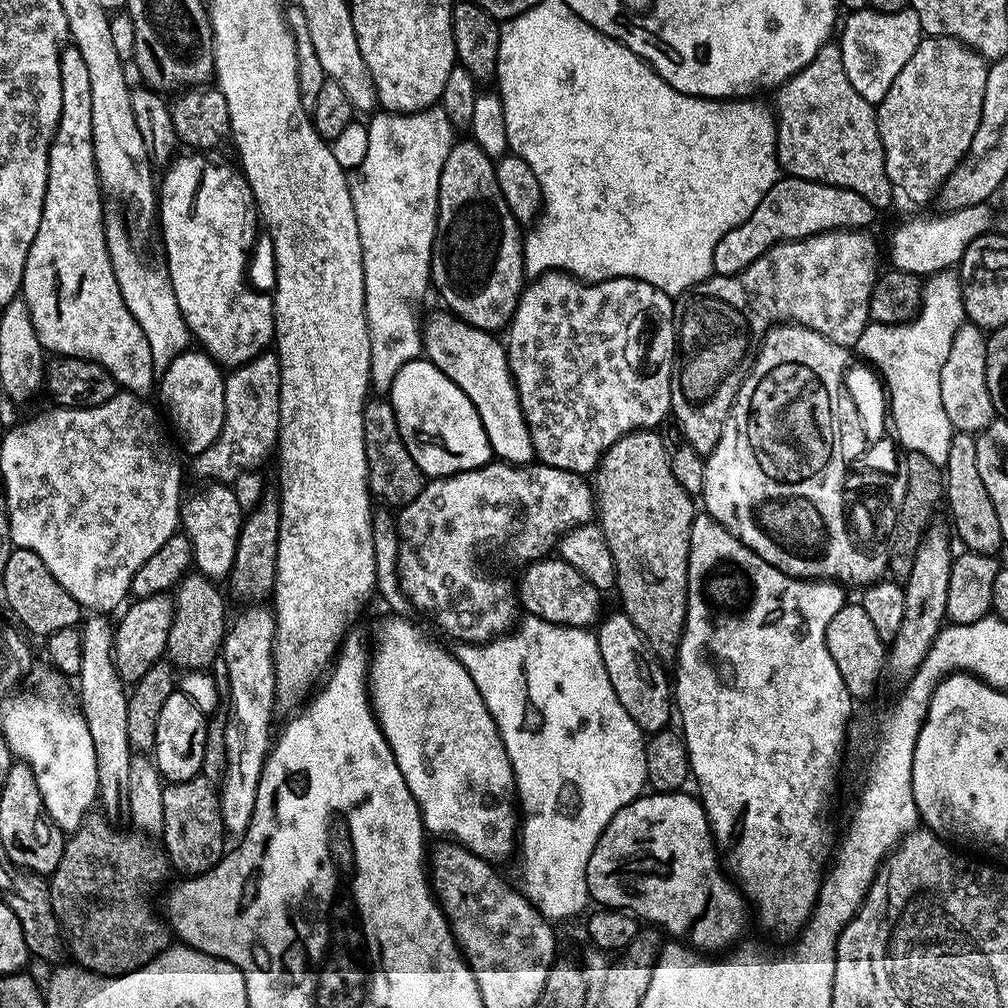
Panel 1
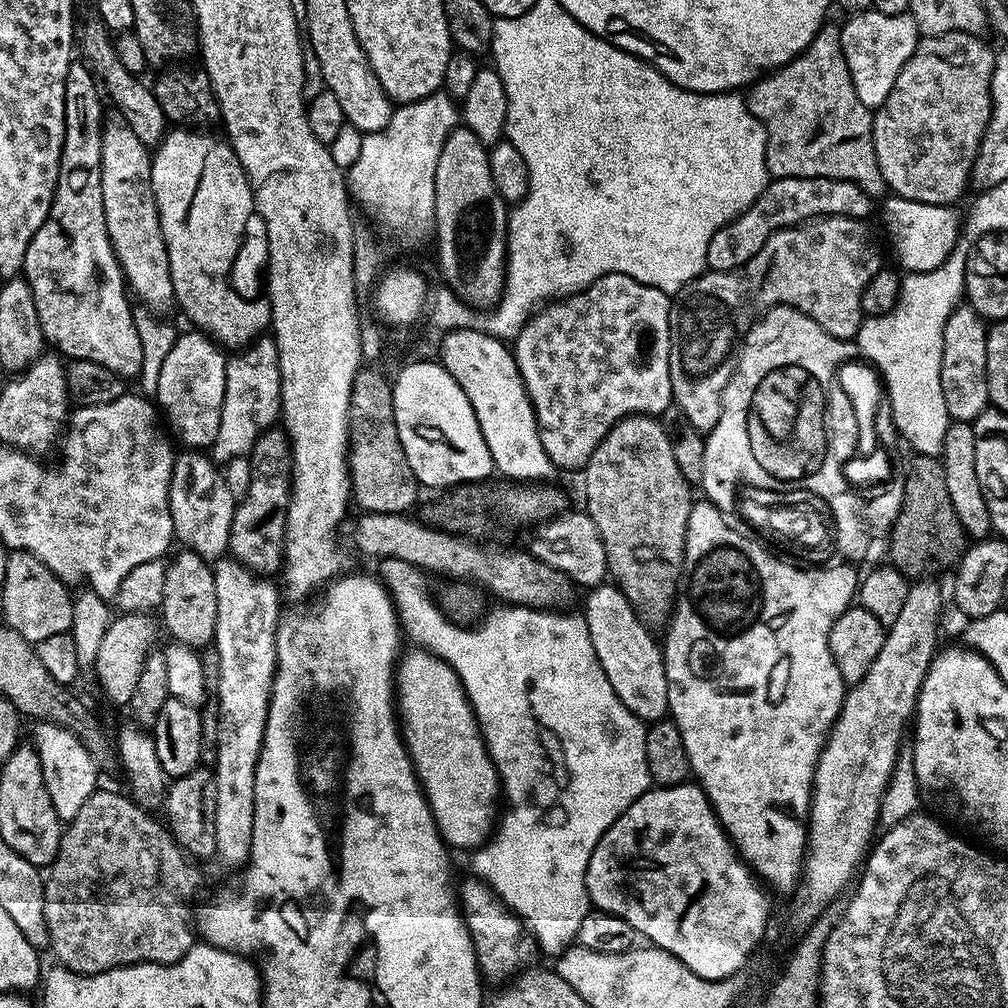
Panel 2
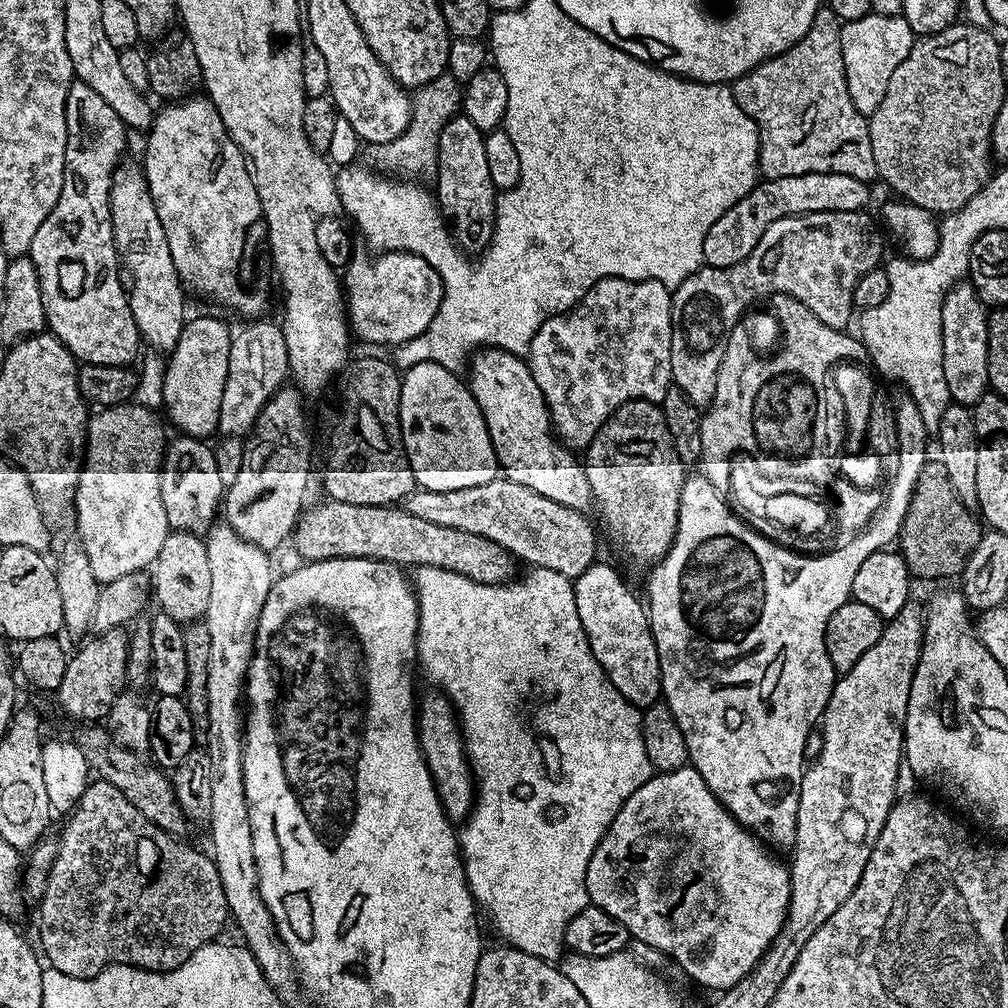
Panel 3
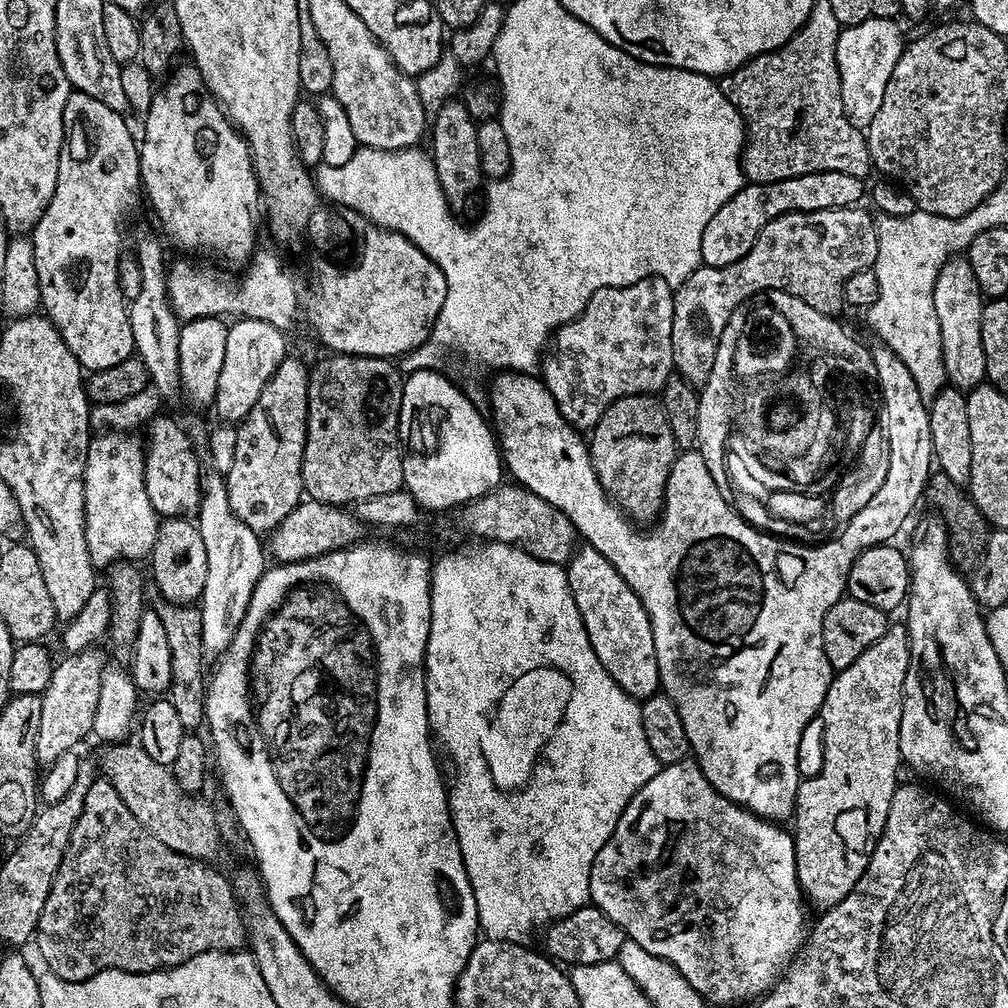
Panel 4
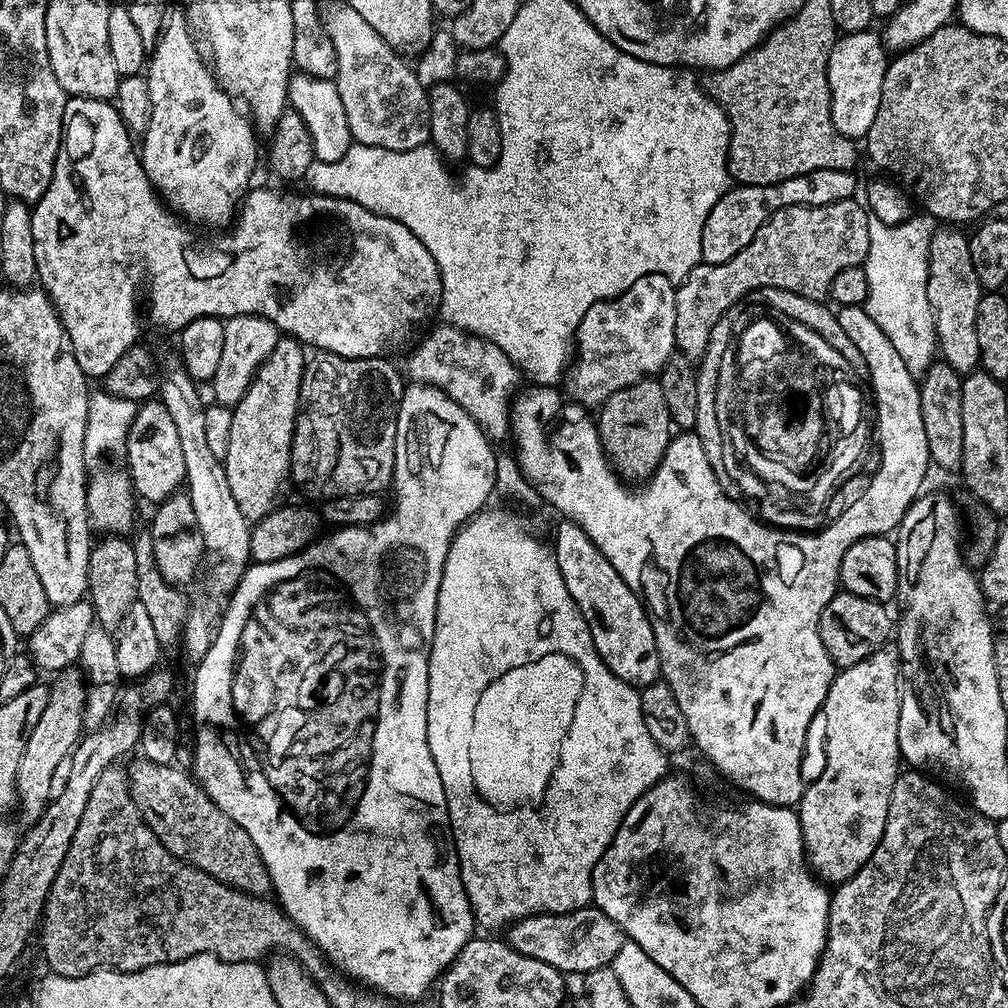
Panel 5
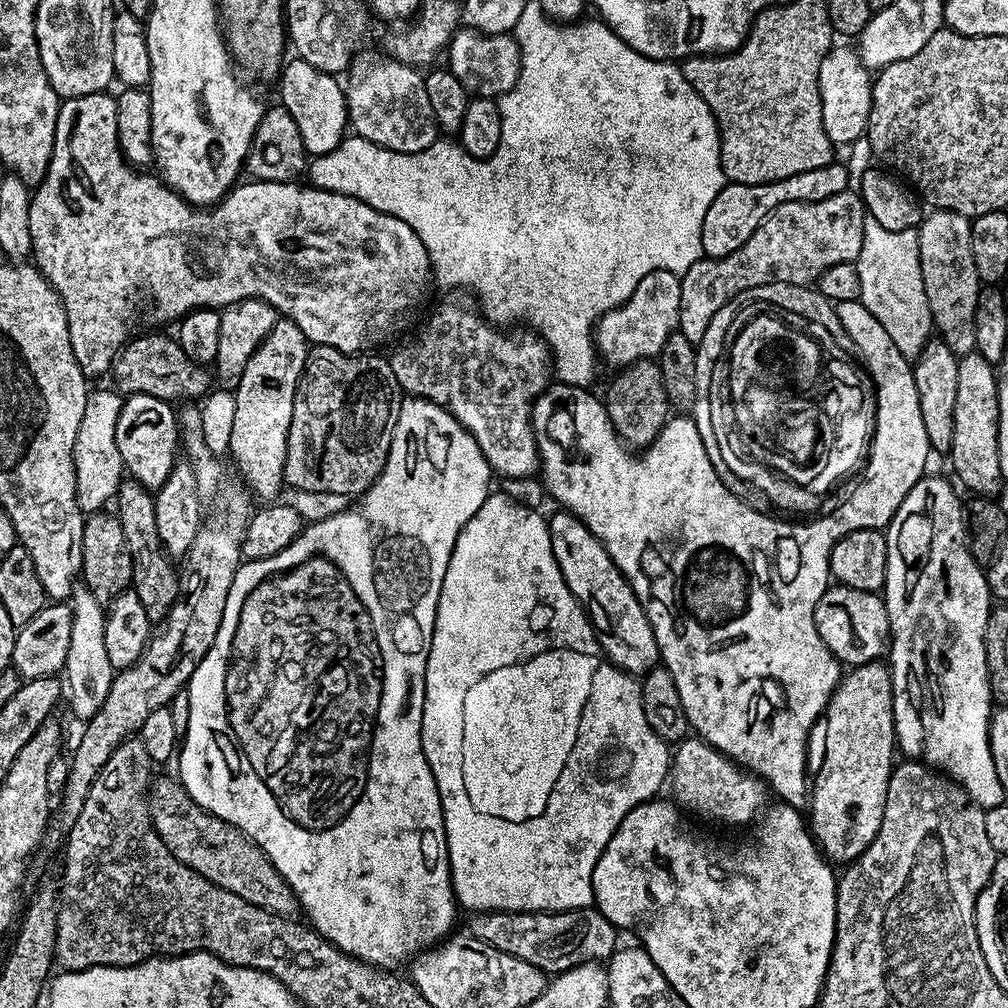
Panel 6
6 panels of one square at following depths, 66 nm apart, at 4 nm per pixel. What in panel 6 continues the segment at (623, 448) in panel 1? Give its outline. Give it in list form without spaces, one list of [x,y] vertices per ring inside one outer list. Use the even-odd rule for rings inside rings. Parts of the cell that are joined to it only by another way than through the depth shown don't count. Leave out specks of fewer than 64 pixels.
[[[655,359],[639,360],[615,373],[608,393],[603,393],[604,409],[608,412],[614,430],[625,445],[643,450],[658,438],[664,424],[670,419],[668,395],[662,386],[662,370]]]

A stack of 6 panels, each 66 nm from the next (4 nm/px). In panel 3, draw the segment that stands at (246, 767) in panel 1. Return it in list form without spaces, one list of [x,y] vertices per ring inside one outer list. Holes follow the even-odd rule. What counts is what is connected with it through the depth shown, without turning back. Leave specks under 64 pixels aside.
[[[220,522],[215,526],[208,529],[206,533],[206,543],[208,545],[208,553],[210,554],[210,606],[206,610],[203,621],[208,624],[210,630],[210,660],[209,660],[209,730],[211,735],[208,738],[208,745],[206,750],[210,754],[210,770],[214,770],[214,786],[210,789],[210,814],[206,821],[206,827],[208,827],[208,836],[212,839],[212,848],[210,847],[210,855],[212,860],[218,866],[218,878],[222,878],[222,888],[226,890],[226,900],[228,902],[228,911],[234,924],[240,927],[240,932],[243,943],[254,954],[254,958],[258,962],[258,966],[262,970],[262,974],[266,978],[266,982],[270,982],[270,986],[276,991],[276,995],[280,997],[281,1001],[288,1002],[296,996],[298,993],[298,977],[296,974],[296,966],[292,961],[292,956],[286,950],[286,946],[282,942],[282,938],[278,934],[276,929],[276,923],[274,918],[270,914],[270,910],[266,906],[266,902],[262,898],[260,893],[260,879],[258,878],[258,866],[256,865],[256,859],[254,858],[254,834],[252,833],[252,827],[250,826],[250,810],[248,809],[248,803],[246,802],[246,786],[244,785],[244,775],[242,774],[242,762],[244,761],[244,738],[242,735],[242,697],[246,692],[246,677],[248,674],[248,663],[252,660],[252,654],[254,651],[254,645],[256,642],[256,623],[260,617],[260,611],[262,606],[266,602],[266,598],[270,594],[272,589],[272,582],[274,579],[274,573],[272,573],[272,564],[270,561],[269,553],[263,552],[258,546],[254,546],[250,542],[246,542],[242,537],[237,534],[233,528],[229,528],[227,523]]]

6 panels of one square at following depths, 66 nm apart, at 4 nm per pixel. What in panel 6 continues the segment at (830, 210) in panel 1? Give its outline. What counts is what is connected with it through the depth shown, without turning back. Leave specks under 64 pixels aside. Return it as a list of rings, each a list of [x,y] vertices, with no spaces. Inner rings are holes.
[[[839,162],[822,166],[818,170],[806,170],[806,174],[794,174],[790,178],[782,178],[778,182],[765,184],[725,183],[724,189],[710,202],[710,210],[706,210],[706,218],[702,218],[702,253],[705,257],[717,260],[726,254],[734,254],[758,230],[760,223],[778,206],[786,202],[814,202],[825,200],[834,194],[849,191],[848,168]]]

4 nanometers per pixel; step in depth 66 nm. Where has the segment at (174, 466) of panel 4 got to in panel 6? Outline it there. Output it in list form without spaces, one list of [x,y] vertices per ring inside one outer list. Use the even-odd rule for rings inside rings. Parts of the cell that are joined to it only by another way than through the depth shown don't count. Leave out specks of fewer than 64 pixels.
[[[134,394],[124,400],[122,410],[118,414],[116,427],[118,454],[122,454],[125,473],[146,489],[155,490],[163,486],[166,478],[170,478],[172,467],[178,463],[178,443],[181,441],[178,431],[178,412],[167,400],[159,400],[150,394]]]

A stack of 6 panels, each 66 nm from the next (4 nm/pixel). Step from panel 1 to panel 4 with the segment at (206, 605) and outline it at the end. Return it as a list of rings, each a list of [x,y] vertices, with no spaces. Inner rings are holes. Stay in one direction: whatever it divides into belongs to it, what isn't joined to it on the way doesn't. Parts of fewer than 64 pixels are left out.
[[[173,516],[160,521],[160,533],[152,547],[150,563],[152,578],[159,595],[171,603],[195,605],[206,586],[206,545],[202,542],[200,525],[195,519]]]

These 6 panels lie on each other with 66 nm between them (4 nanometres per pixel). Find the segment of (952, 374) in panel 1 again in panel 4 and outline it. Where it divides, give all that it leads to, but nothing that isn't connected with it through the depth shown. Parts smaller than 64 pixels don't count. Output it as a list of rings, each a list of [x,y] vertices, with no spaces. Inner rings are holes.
[[[967,255],[949,256],[938,274],[938,282],[934,282],[934,314],[938,314],[938,330],[942,330],[944,375],[951,387],[971,390],[985,383],[986,354],[982,354],[982,310],[985,303],[986,297],[978,286],[978,278],[974,278]]]

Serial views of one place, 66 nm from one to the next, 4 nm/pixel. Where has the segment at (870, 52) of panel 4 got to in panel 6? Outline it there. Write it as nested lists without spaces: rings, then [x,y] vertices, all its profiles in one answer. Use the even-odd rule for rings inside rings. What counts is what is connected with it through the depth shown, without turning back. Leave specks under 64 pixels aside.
[[[834,46],[822,58],[822,66],[818,66],[818,90],[822,98],[822,126],[830,138],[833,146],[852,144],[856,139],[863,137],[868,130],[868,119],[872,109],[872,81],[873,73],[860,61],[860,53],[855,47],[840,48]]]

